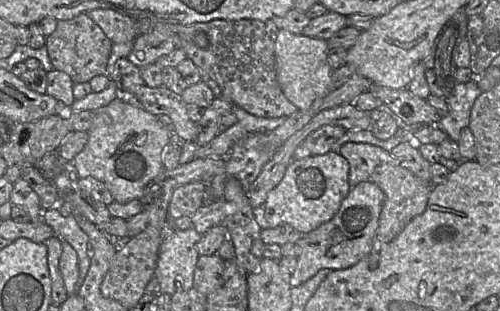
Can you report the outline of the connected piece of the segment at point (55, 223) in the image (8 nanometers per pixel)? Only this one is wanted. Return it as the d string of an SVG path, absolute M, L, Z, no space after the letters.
M56 206L43 212L43 221L53 229L55 235L66 240L76 251L79 263L78 290L88 273L91 263L90 254L87 250L89 242L87 234L80 228L72 214L64 217Z

